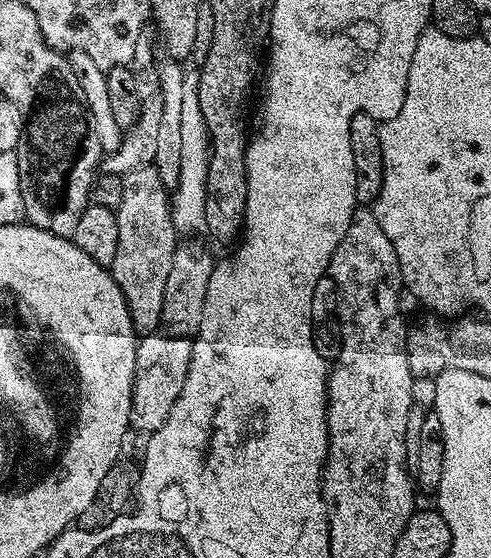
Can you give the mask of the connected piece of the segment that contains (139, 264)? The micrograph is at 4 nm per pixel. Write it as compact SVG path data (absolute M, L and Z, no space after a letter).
M151 165L138 168L122 176L122 181L123 197L115 210L119 228L119 244L109 270L124 293L124 299L132 315L134 330L142 334L152 333L160 326L163 292L167 285L168 272L171 271L174 253L179 244L179 234L174 227L170 192L163 187L163 181L157 169Z

